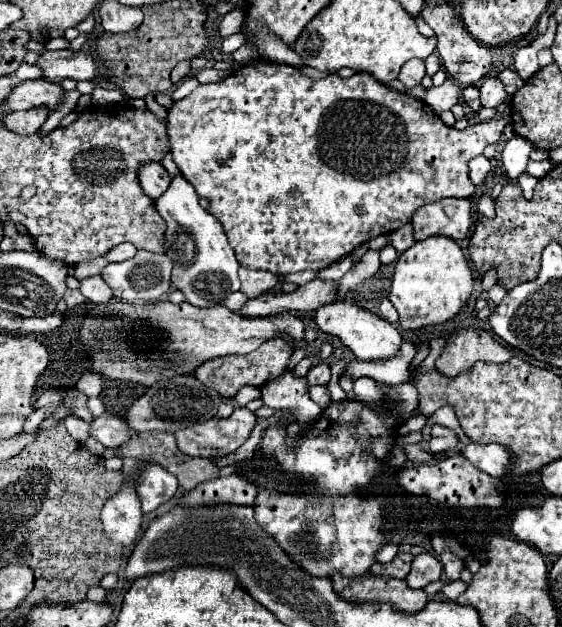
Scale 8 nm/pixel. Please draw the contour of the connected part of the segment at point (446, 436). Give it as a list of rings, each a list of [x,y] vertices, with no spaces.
[[[435,424],[431,432],[431,442],[429,442],[429,452],[431,454],[441,454],[441,452],[451,452],[457,446],[457,434],[445,426]]]

